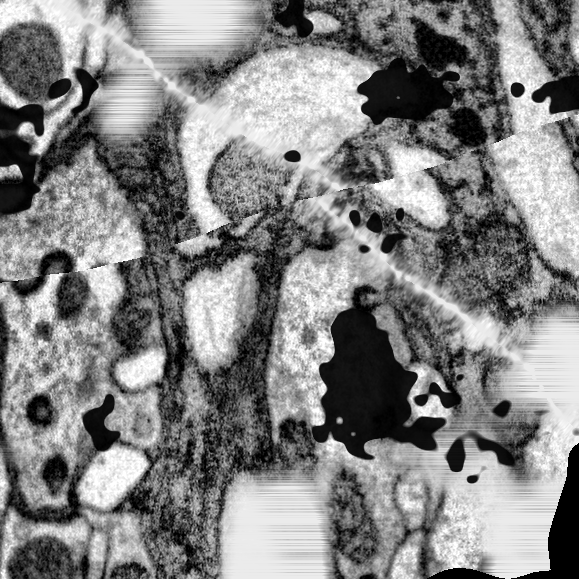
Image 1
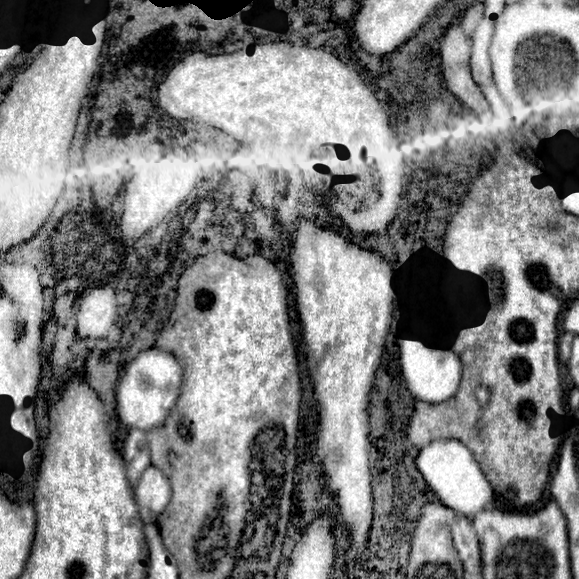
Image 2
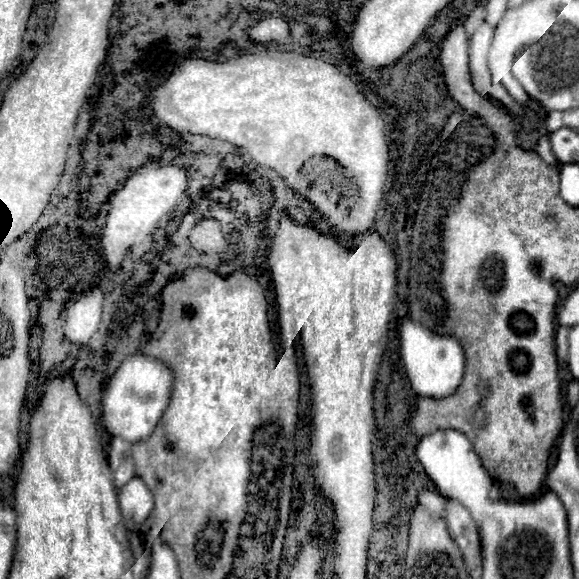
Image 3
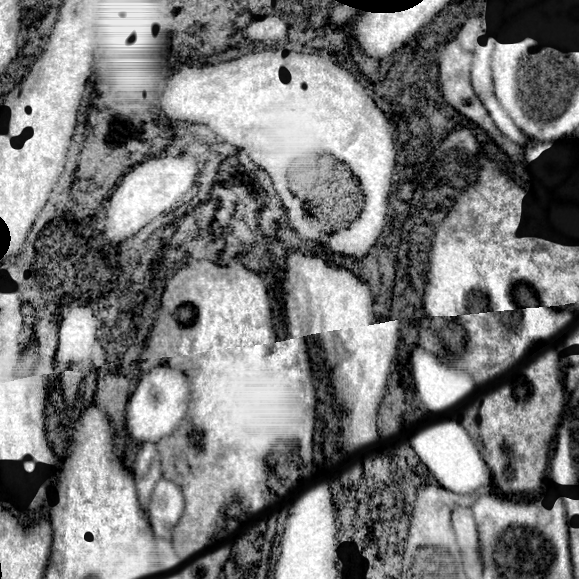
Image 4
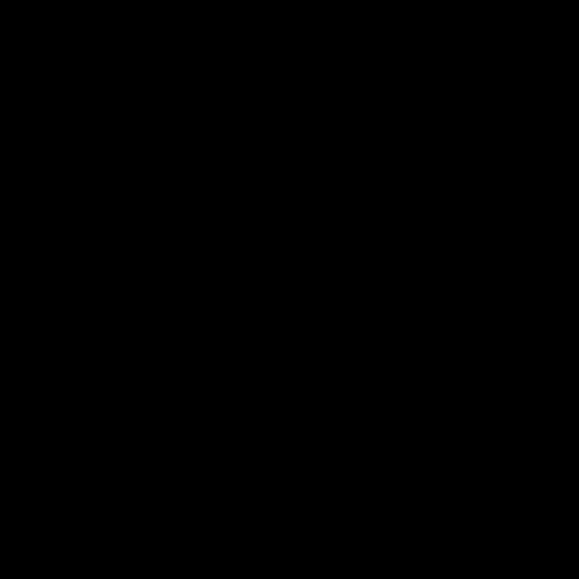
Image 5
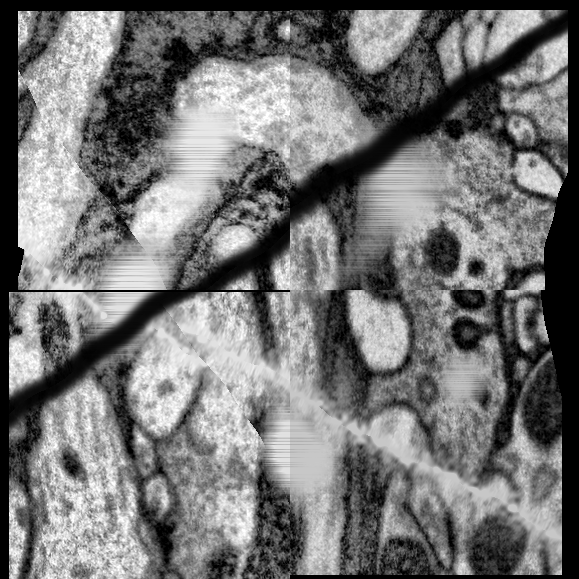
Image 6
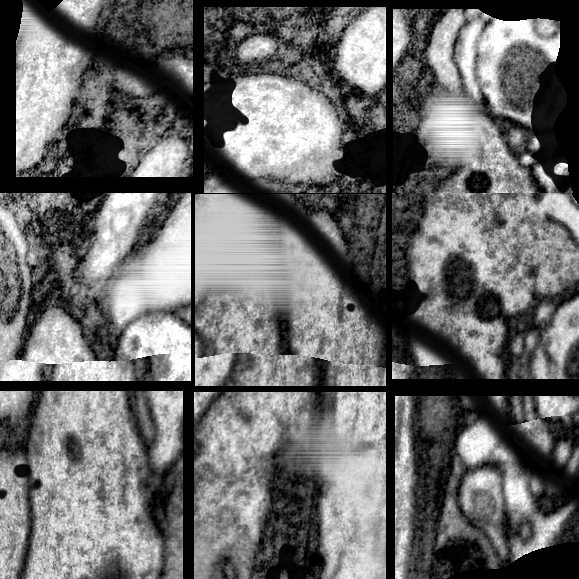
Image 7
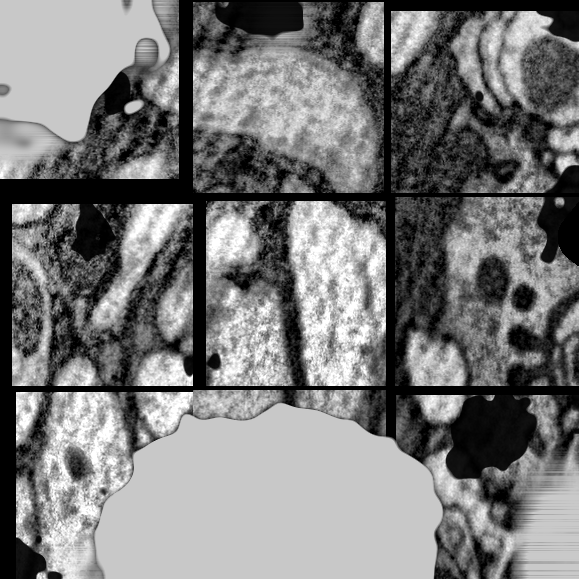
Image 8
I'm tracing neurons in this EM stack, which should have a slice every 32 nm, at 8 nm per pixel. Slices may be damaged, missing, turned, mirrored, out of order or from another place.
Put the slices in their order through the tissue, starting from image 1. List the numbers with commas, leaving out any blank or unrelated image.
1, 4, 2, 3, 6, 8, 7

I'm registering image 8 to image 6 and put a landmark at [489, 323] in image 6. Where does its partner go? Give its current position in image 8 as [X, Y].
[543, 365]

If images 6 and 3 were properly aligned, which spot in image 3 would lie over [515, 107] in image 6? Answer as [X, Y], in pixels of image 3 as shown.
[564, 125]

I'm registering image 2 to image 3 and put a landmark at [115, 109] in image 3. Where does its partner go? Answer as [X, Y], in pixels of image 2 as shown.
[115, 101]

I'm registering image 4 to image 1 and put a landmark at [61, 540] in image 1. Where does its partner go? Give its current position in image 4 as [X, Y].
[504, 526]

